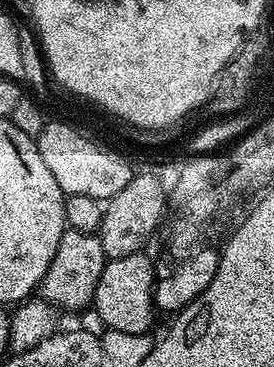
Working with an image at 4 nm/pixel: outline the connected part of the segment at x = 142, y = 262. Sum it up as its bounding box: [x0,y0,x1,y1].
[93,251,157,335]

